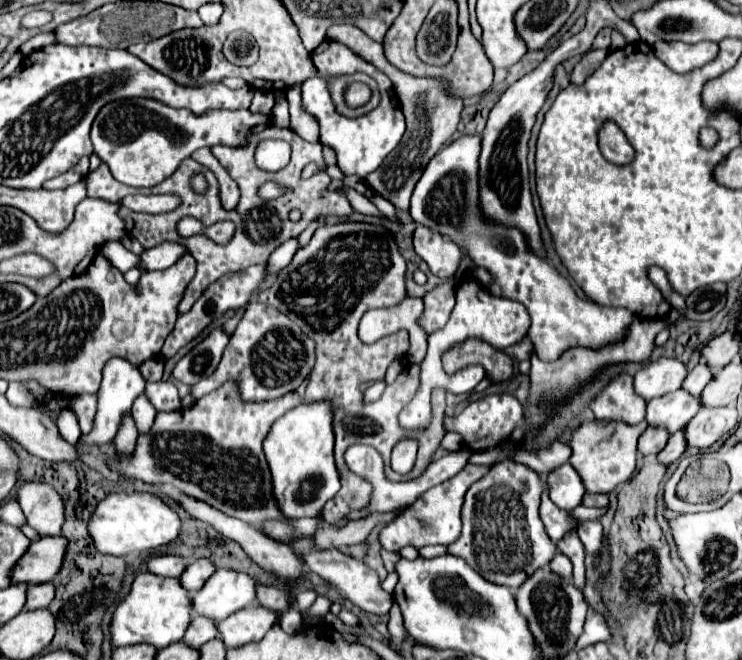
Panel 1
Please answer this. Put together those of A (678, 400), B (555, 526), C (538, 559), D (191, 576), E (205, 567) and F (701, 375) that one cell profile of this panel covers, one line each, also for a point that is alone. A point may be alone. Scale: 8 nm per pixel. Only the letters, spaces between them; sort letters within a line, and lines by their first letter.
A
B
C
D E
F

